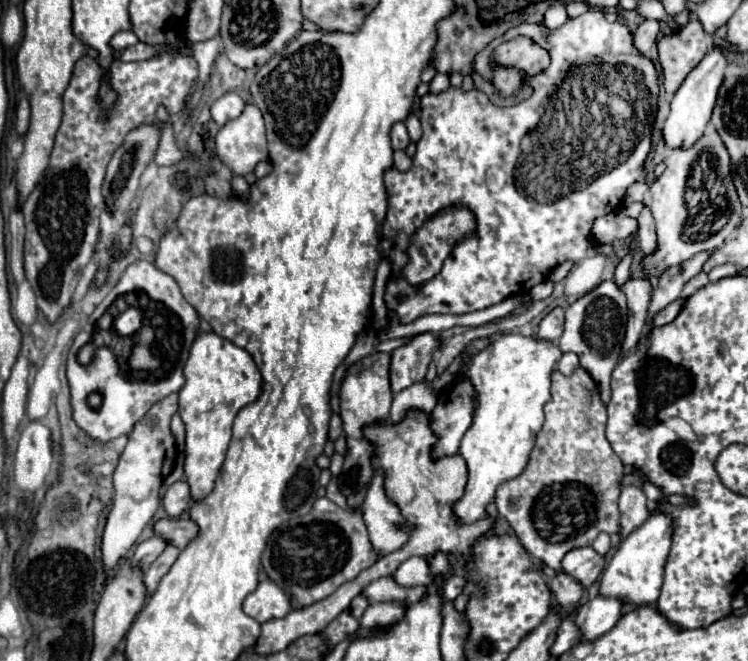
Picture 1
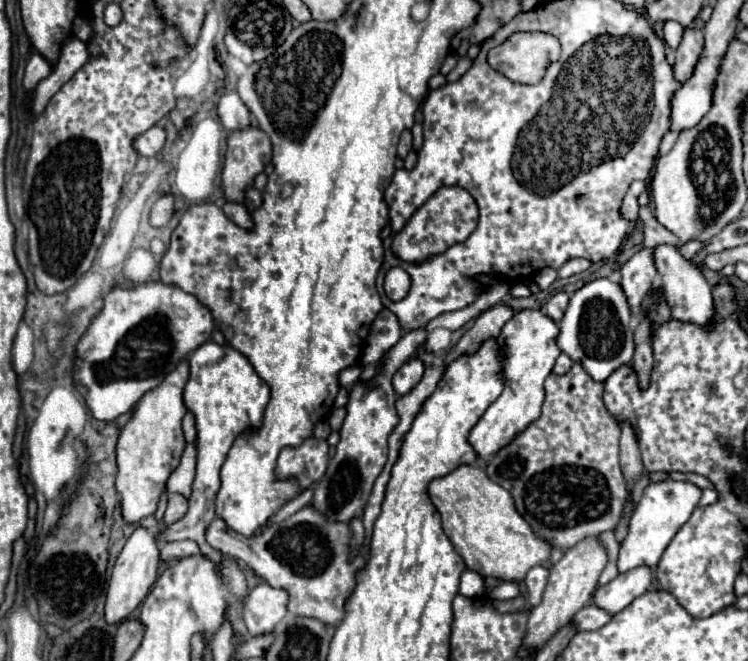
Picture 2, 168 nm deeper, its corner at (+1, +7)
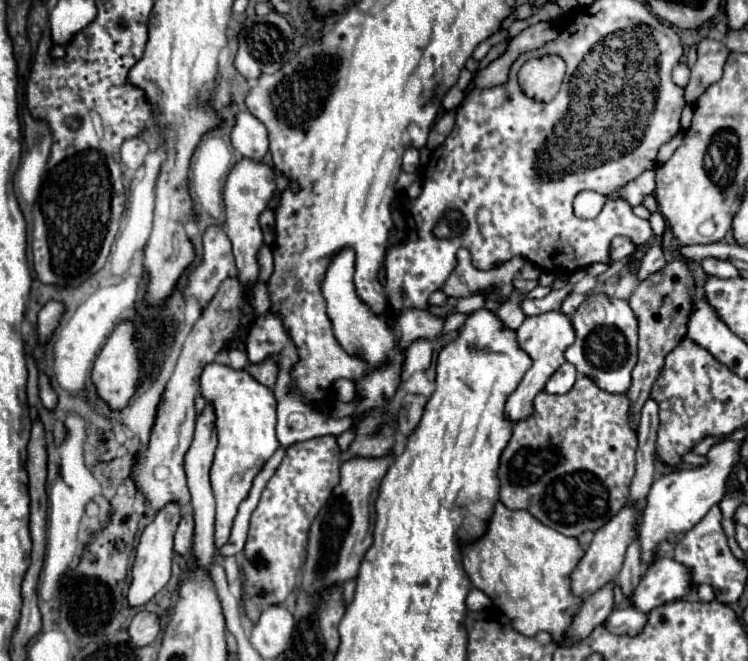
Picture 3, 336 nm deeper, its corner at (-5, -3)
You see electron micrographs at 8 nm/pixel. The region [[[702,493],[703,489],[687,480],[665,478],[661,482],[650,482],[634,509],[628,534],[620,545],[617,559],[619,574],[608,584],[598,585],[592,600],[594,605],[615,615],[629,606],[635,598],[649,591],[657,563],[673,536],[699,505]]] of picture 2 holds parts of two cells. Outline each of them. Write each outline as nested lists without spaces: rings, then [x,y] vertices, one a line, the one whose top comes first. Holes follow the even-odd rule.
[[[665,478],[661,482],[650,482],[634,509],[628,534],[620,545],[618,572],[628,572],[643,565],[655,569],[673,536],[699,505],[702,493],[703,489],[687,480]]]
[[[644,565],[619,573],[608,584],[598,585],[592,603],[599,608],[604,608],[611,615],[615,615],[629,606],[635,598],[646,594],[653,579],[654,569]]]

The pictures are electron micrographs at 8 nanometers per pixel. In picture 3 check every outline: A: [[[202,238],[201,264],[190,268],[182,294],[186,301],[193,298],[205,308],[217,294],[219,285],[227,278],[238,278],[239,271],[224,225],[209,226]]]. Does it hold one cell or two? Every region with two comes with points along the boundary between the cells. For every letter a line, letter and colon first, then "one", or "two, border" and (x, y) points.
A: one

